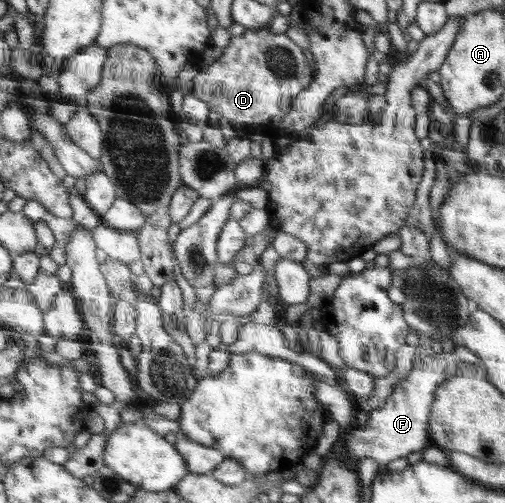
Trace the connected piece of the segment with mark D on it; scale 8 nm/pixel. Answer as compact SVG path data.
M269 28L246 29L239 37L231 36L227 47L222 49L221 57L206 68L201 68L192 85L192 94L202 99L211 112L228 119L236 133L243 133L243 129L251 125L275 125L277 121L282 121L294 107L295 96L314 78L315 70L308 52L297 46L286 33L275 34Z

